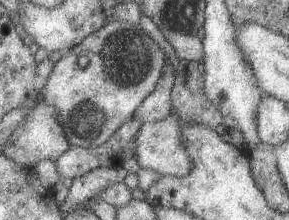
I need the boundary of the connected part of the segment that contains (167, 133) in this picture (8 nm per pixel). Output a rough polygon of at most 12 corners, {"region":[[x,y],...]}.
{"region":[[175,113],[143,122],[136,137],[141,171],[182,177],[190,155]]}

